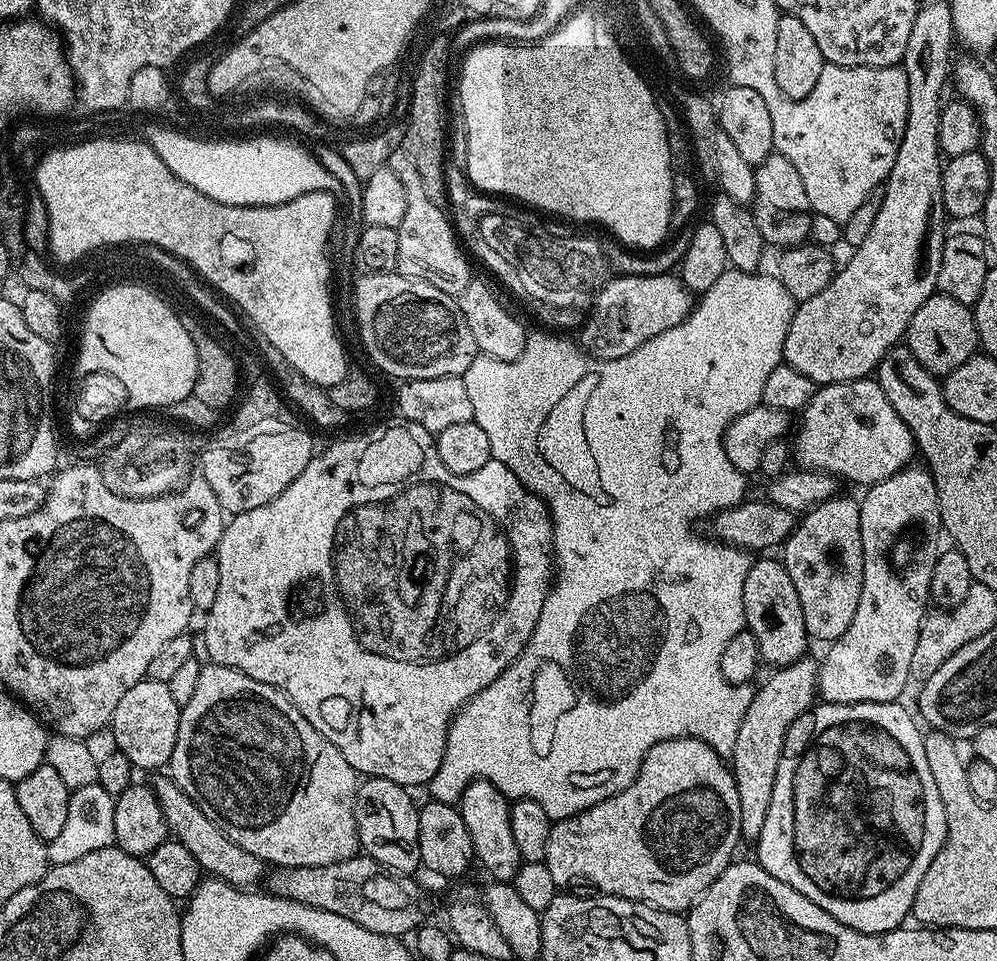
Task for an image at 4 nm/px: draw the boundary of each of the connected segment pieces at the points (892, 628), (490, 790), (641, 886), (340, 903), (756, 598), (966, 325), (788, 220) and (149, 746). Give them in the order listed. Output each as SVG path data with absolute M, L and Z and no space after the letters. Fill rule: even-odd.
M909 466L898 474L886 478L882 482L871 485L859 501L860 529L862 530L862 550L864 551L864 565L862 566L862 598L858 598L858 610L854 614L854 622L846 634L827 645L828 653L818 664L816 686L818 696L825 704L891 704L901 699L904 687L910 684L908 671L910 658L914 654L914 646L918 646L920 626L924 622L930 608L930 582L934 574L934 566L938 549L941 547L942 525L938 510L938 494L934 486L934 478L927 467ZM911 524L921 524L924 527L924 545L916 552L912 565L904 573L896 572L892 560L888 555L896 544L896 539L907 530Z
M475 780L470 782L468 791L460 795L458 807L462 814L462 822L468 824L470 842L476 848L475 863L484 864L485 870L492 872L493 881L512 881L518 874L520 864L514 846L514 833L508 824L512 809L508 797L502 795L498 786L494 786L489 780Z
M677 736L674 740L658 742L646 753L634 782L630 782L630 786L626 786L626 790L582 810L577 816L555 821L550 830L550 842L546 842L546 858L543 864L548 867L558 886L564 886L571 880L584 879L586 883L596 887L593 889L597 893L606 896L620 896L623 900L639 900L641 904L651 904L652 907L659 908L662 912L680 914L691 909L707 888L716 881L718 874L722 874L722 870L726 870L729 864L733 863L734 857L737 855L737 853L735 854L736 847L739 844L742 844L742 837L738 786L732 777L731 767L726 763L725 757L718 755L706 742L696 740L693 736Z
M363 854L351 856L346 862L334 862L330 866L302 866L301 868L276 868L266 880L267 891L294 902L302 902L318 910L330 910L330 914L342 914L374 934L386 934L404 938L415 933L429 919L428 896L411 875L392 872L382 862Z
M753 559L742 586L742 606L747 631L752 633L754 642L758 642L765 665L772 664L773 669L785 668L805 659L810 637L806 618L802 618L802 602L798 602L798 590L794 590L794 582L790 582L790 574L779 559Z
M933 294L922 302L922 306L918 306L918 314L914 314L906 333L906 347L937 378L944 378L970 357L977 355L979 343L980 335L973 309L943 294Z
M783 154L767 156L756 169L756 197L752 199L752 216L758 222L765 245L777 244L777 249L795 248L809 239L812 231L812 203L806 198L806 186L794 170L794 162Z
M145 678L126 690L112 715L110 733L116 739L115 747L130 758L133 769L160 768L163 764L165 767L171 761L174 742L178 738L181 707L170 695L168 683Z

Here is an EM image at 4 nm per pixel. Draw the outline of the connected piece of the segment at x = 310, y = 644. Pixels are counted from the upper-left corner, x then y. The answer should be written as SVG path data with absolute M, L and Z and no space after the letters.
M403 418L396 420L395 424L384 424L381 428L366 433L365 436L356 436L353 440L340 440L337 444L330 445L325 452L317 451L313 455L312 461L306 466L306 470L302 470L302 474L298 474L298 478L294 478L294 482L290 482L290 486L286 486L286 490L282 490L282 494L278 494L278 498L266 502L266 506L257 506L255 510L235 513L225 523L224 533L220 541L216 543L214 553L222 582L218 586L218 595L214 598L214 606L210 606L207 615L203 617L204 648L212 655L209 656L211 663L230 666L250 678L261 680L270 686L281 689L288 697L288 701L300 711L302 718L306 718L310 722L310 726L314 726L318 730L318 734L330 738L330 742L334 742L334 746L338 746L338 750L342 750L346 762L350 762L352 769L361 777L386 778L390 782L400 784L403 788L416 790L419 784L420 787L427 785L428 781L434 778L446 750L448 728L452 725L452 719L456 713L470 698L474 698L474 694L486 690L486 686L490 686L490 682L494 682L494 678L498 678L514 663L518 654L522 654L526 642L534 634L538 614L542 614L542 606L546 602L548 590L552 587L554 579L552 518L548 514L548 505L539 496L528 491L522 482L518 482L515 474L506 466L502 466L502 462L491 459L486 462L486 466L482 466L482 470L474 470L474 474L450 474L450 470L446 470L446 466L442 466L442 458L438 458L433 433L409 420Z

